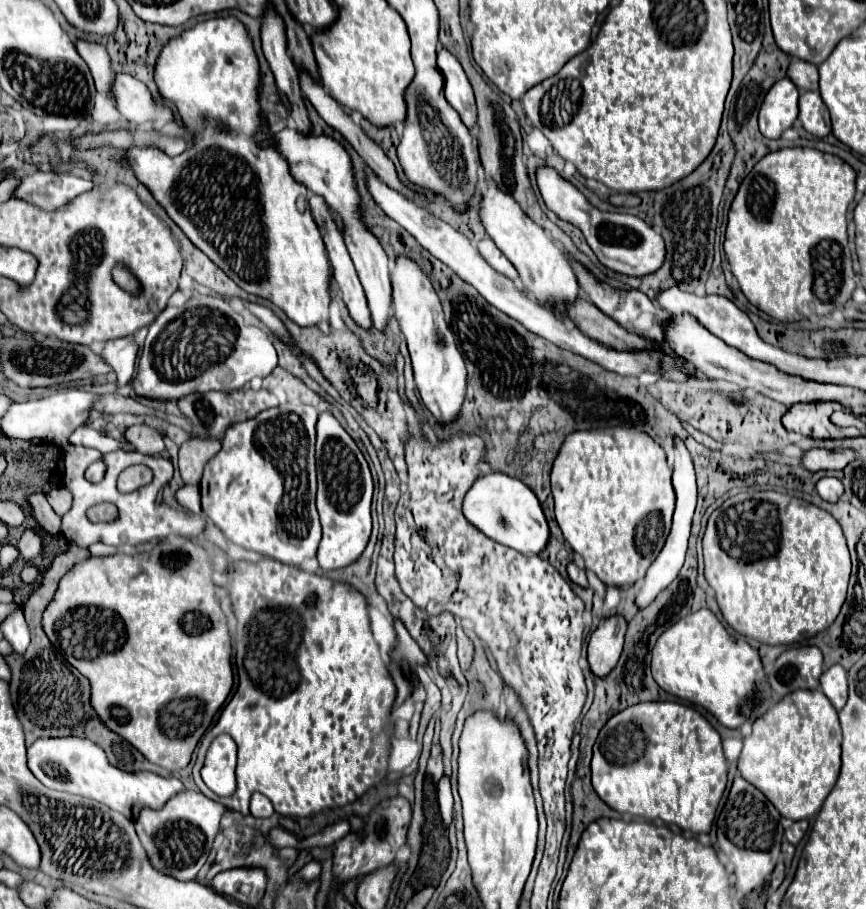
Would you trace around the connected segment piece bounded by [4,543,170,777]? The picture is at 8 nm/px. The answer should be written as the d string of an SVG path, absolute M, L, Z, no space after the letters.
M70 543L68 549L52 561L52 565L46 569L44 579L38 585L38 589L24 603L24 615L26 615L26 623L28 623L28 629L32 635L28 651L24 655L16 655L16 653L4 655L4 659L8 661L8 667L12 669L10 695L12 695L12 705L16 709L16 715L18 715L20 723L24 725L26 745L32 745L40 737L78 735L78 737L86 737L92 743L100 745L106 751L106 755L110 757L110 763L124 771L152 771L162 777L168 777L170 775L168 771L164 771L158 765L148 763L138 749L134 749L128 741L124 741L120 735L114 735L112 731L108 731L102 725L102 721L94 715L92 705L90 705L88 679L84 675L80 675L72 665L68 665L68 661L52 647L52 643L48 641L48 637L42 631L42 611L46 609L48 601L52 601L60 577L70 567L74 567L78 561L84 561L88 557L90 557L88 549L80 549L78 545Z

